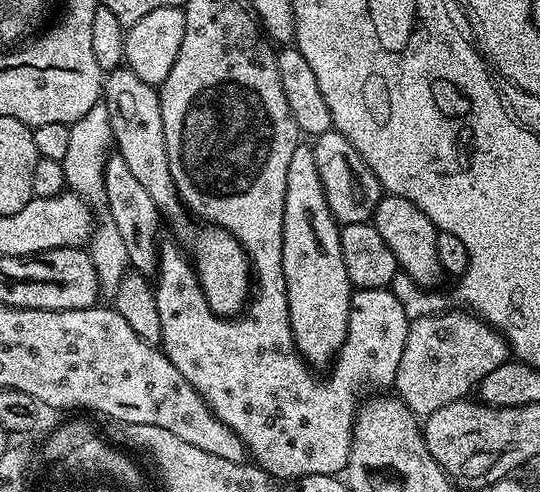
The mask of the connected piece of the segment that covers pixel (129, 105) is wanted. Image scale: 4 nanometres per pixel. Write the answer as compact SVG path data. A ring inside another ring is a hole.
M125 65L115 71L106 72L103 81L103 93L101 102L109 109L109 125L111 126L111 138L114 150L129 165L133 177L141 181L149 197L153 199L153 205L159 211L160 216L171 226L171 231L176 235L178 246L185 252L190 264L195 269L195 276L199 278L199 288L212 311L224 317L235 317L248 306L249 296L253 291L253 271L249 266L246 251L243 246L229 234L224 227L204 225L202 222L193 221L186 207L180 199L173 177L169 173L169 157L165 149L165 129L161 121L161 105L159 104L159 92L152 84L141 81Z

